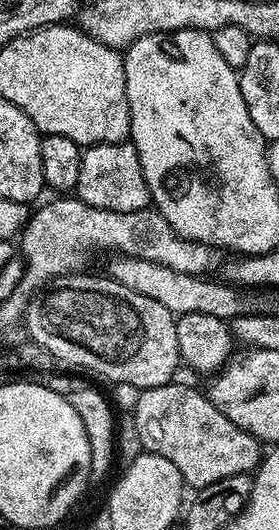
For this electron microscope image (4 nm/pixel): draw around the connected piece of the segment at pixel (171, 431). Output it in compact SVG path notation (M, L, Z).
M179 380L167 382L161 388L141 390L133 421L142 449L148 454L165 456L181 472L188 487L202 488L229 476L251 474L261 461L259 439L248 430L237 428L204 391L202 394L191 386L182 386Z

